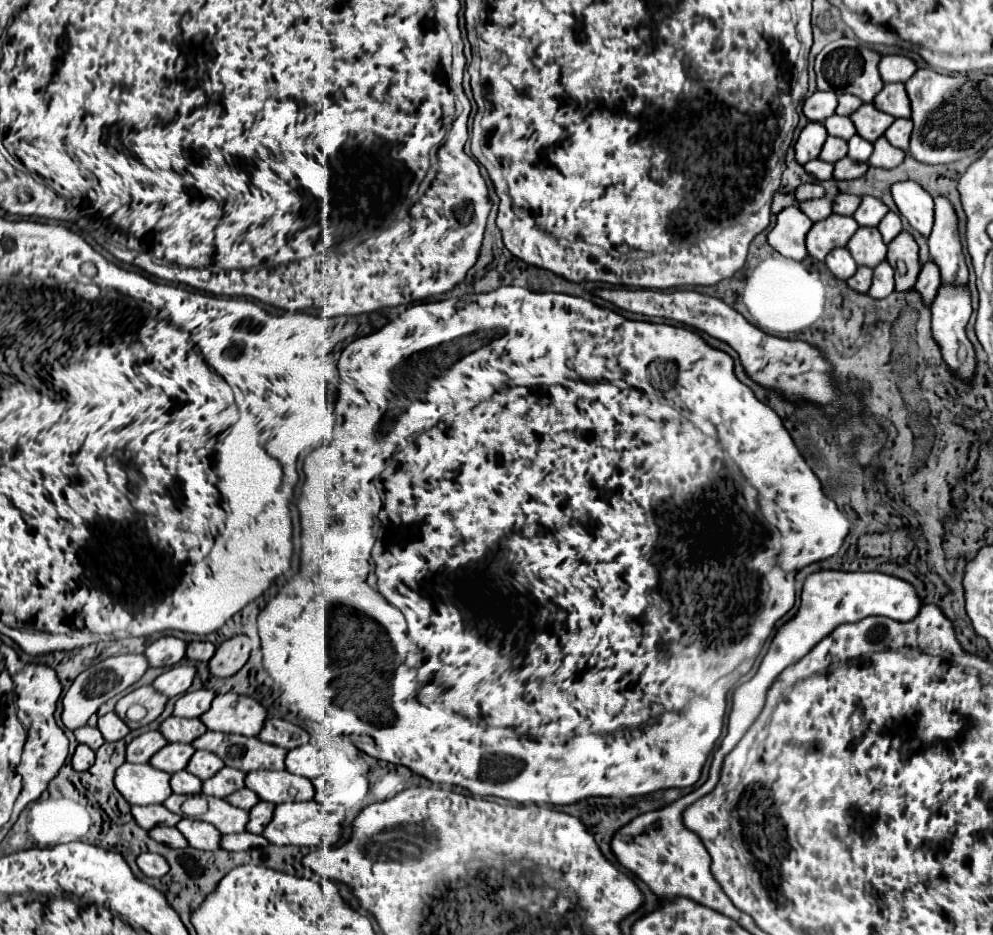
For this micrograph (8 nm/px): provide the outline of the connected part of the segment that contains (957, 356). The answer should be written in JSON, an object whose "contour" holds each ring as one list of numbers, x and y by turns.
{"contour":[[939,286,939,292,931,304,931,312,933,312,933,320,931,320,931,328,933,328,933,338,937,340,937,344,941,346,943,352,943,360,949,364,949,368,959,374,959,376,973,376,973,366,975,366,975,350,971,346,971,342,965,336,965,326,971,318,971,292,969,288,943,288]]}

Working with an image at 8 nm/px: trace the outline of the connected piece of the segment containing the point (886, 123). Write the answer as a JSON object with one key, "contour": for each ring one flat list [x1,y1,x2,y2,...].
{"contour":[[861,104,861,108,851,114,851,120,853,120,859,136,875,142,877,138,881,138,885,134,885,130,893,124,895,118,885,112,879,112,873,104]]}

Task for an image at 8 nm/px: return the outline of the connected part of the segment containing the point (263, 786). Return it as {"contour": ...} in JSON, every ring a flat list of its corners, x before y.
{"contour":[[287,770,277,772,249,772,245,786,251,788,261,800,281,804,281,802,303,802,313,800,315,788,309,778,295,776]]}

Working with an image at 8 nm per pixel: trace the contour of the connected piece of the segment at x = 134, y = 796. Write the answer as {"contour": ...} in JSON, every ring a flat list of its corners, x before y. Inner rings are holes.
{"contour":[[125,762,115,774,115,788,131,806,163,804,171,796,169,780,171,774,159,772,149,764]]}

